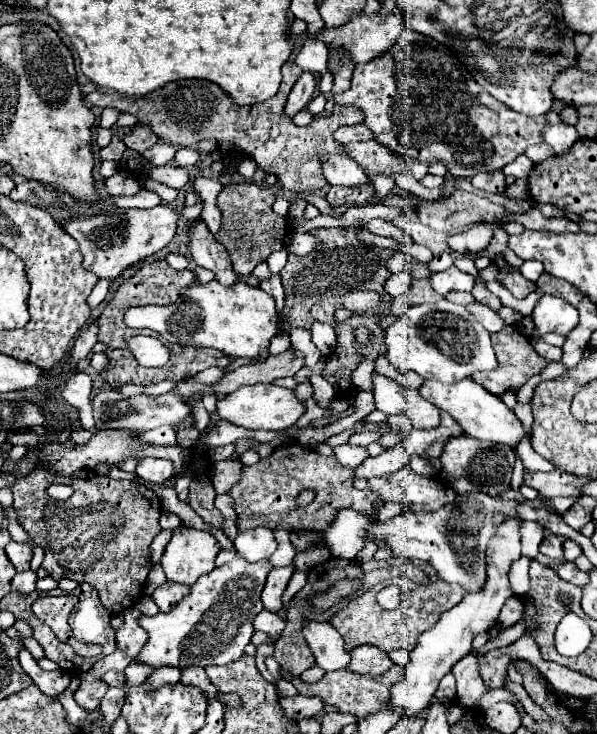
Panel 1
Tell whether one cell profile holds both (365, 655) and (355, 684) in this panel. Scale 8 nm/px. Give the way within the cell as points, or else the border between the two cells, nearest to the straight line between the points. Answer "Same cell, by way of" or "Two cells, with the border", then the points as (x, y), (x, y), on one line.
Two cells, with the border (347, 668), (347, 671), (353, 672), (354, 674), (381, 676), (383, 675), (383, 673), (386, 673), (394, 664)

